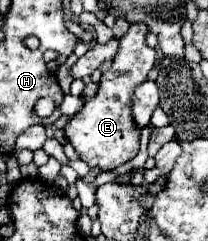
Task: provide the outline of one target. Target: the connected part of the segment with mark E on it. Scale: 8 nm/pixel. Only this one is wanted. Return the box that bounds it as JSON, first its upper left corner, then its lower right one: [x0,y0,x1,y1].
[65,25,157,171]

